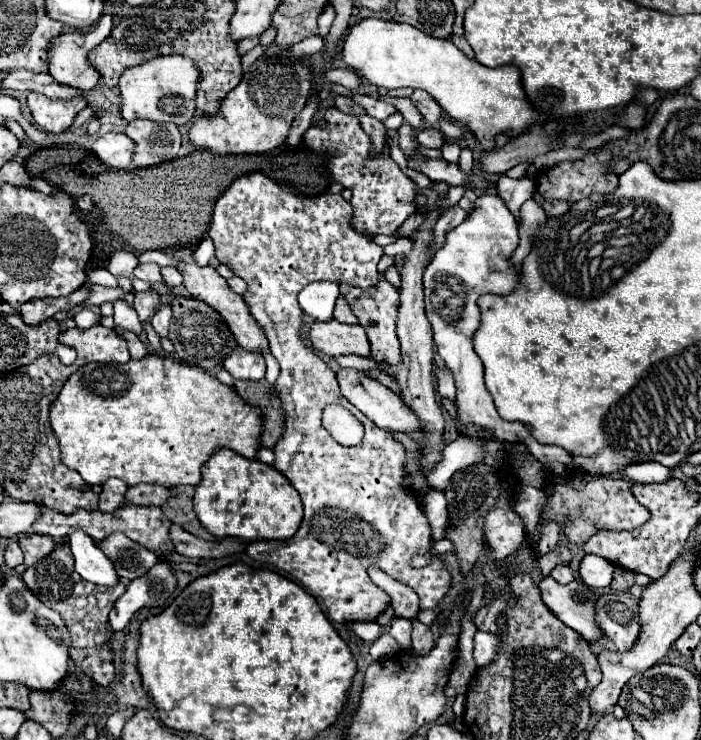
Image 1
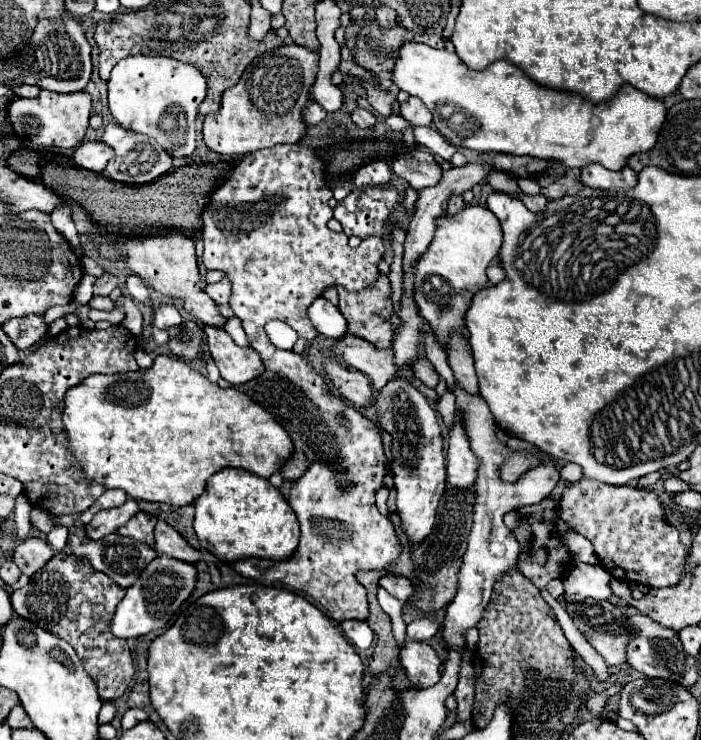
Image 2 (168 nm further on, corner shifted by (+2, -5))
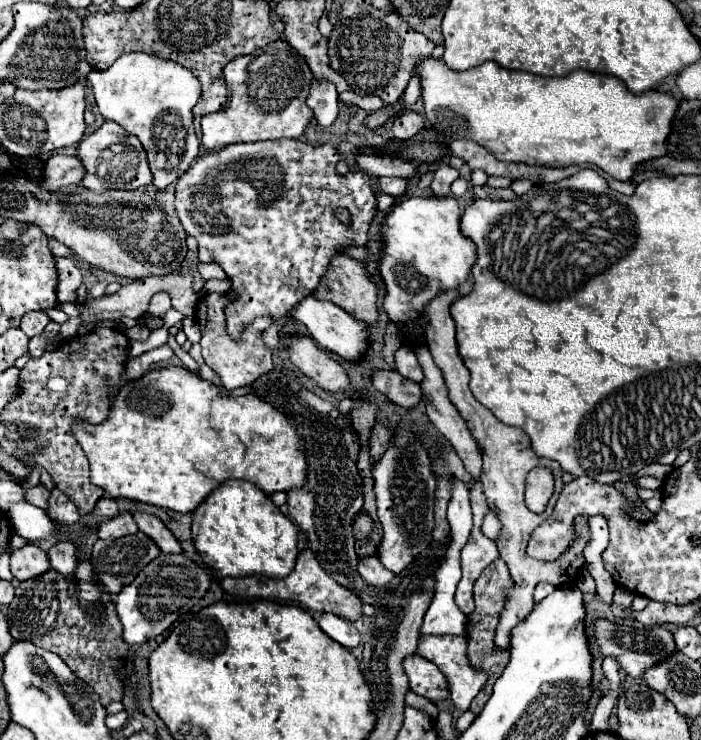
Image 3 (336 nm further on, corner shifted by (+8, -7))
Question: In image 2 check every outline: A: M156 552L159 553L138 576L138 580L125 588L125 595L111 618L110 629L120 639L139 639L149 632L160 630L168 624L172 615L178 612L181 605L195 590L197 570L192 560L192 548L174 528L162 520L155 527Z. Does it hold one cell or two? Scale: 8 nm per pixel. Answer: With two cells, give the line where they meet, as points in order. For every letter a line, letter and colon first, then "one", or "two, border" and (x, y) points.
A: two, border (159, 555), (169, 555), (187, 562)

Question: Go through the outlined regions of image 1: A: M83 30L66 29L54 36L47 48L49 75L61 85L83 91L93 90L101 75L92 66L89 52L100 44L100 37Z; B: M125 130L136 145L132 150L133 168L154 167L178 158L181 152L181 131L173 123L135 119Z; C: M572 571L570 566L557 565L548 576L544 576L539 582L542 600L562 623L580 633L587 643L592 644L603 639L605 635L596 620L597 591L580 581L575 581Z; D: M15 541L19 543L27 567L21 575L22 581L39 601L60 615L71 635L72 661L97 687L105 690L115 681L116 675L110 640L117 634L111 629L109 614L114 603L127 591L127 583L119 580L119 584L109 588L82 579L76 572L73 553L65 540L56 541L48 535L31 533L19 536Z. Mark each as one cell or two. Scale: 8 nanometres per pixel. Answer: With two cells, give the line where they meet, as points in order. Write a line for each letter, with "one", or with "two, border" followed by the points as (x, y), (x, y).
A: one
B: one
C: two, border (549, 575), (562, 584), (567, 584), (573, 580)
D: two, border (56, 541), (54, 548), (48, 554), (27, 567)

